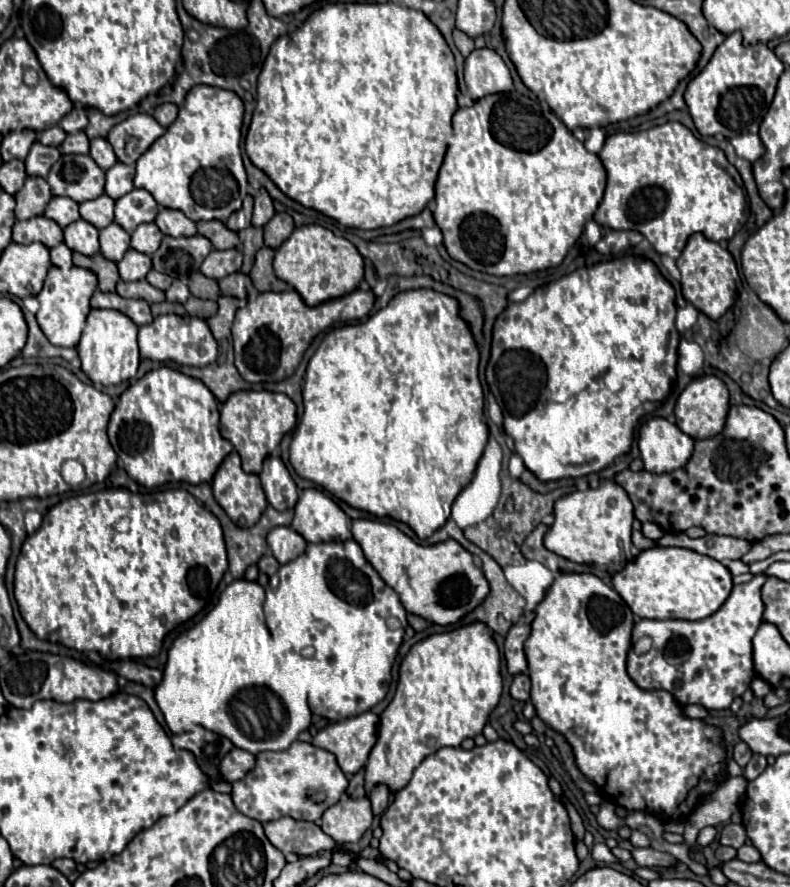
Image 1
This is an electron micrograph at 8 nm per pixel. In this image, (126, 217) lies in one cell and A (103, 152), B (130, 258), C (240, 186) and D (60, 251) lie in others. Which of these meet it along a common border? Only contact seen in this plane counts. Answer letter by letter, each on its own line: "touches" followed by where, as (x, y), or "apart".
A: apart
B: apart
C: touches (150, 193)
D: apart

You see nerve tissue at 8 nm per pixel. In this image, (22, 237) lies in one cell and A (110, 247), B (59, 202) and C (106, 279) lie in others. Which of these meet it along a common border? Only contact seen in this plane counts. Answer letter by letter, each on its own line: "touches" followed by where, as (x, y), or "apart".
A: apart
B: touches (54, 221)
C: apart

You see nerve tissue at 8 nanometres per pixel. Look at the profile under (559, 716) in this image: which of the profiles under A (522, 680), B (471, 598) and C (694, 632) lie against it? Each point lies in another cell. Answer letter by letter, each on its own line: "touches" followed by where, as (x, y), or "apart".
A: touches (530, 685)
B: apart
C: touches (650, 689)

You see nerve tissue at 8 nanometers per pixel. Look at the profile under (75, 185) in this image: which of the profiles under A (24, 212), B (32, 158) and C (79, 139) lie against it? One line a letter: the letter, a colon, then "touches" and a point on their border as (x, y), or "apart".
A: touches (49, 186)
B: touches (52, 165)
C: touches (75, 153)

